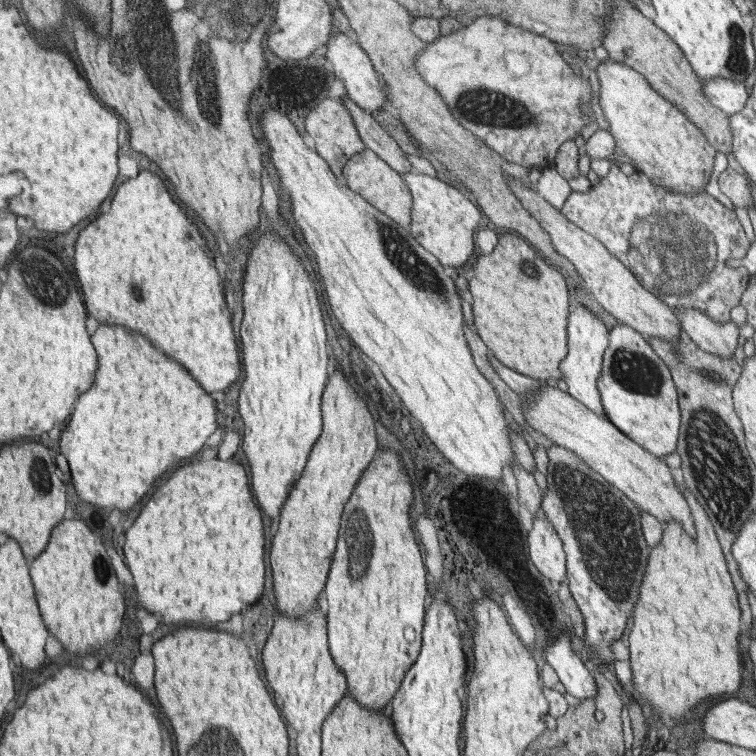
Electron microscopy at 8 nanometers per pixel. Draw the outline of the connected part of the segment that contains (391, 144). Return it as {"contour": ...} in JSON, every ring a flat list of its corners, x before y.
{"contour":[[346,94,342,96,342,100,345,101,346,108,353,116,354,124,357,125,366,148,377,153,399,173,413,171,412,163,406,157,407,153,400,148,396,139,374,119,374,114,354,104,354,101,350,100]]}

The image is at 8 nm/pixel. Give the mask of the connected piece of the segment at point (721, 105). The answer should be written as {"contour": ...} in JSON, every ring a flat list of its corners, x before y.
{"contour":[[718,76,712,80,701,80,706,99,728,116,740,112,748,100,744,81,730,80]]}

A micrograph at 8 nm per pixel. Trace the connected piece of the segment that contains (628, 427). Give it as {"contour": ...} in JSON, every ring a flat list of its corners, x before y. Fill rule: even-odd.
{"contour":[[616,325,610,332,608,347,603,356,603,366,598,378,598,391,602,399,605,416,618,430,625,433,646,451,660,458,665,458,677,449,678,432,680,432,680,407,678,393,672,373,666,363,651,348,648,338,626,325]]}

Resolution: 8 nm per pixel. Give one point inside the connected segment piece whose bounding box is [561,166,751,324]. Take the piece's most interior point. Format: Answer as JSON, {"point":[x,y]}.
{"point":[687,250]}

